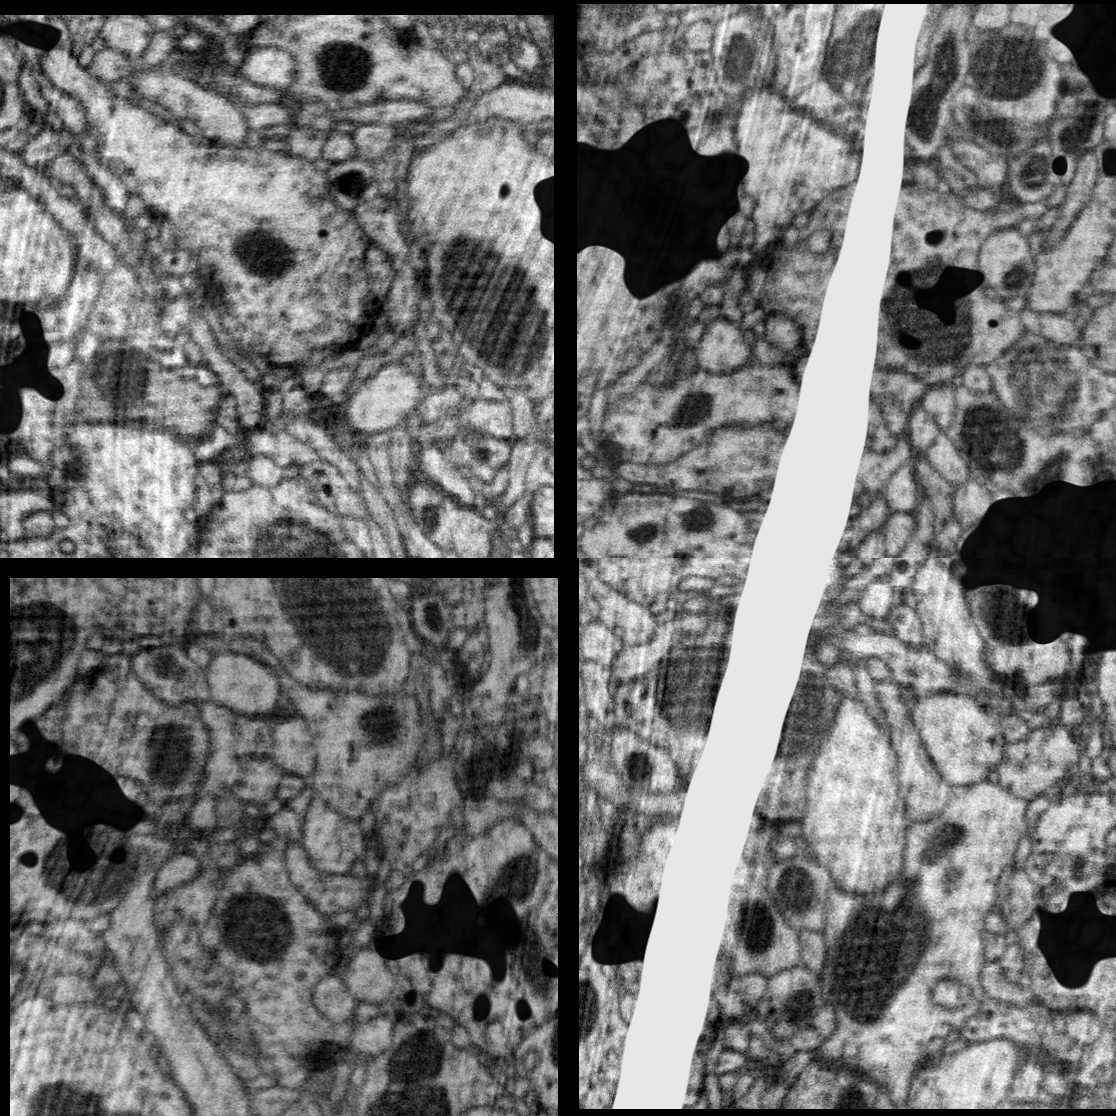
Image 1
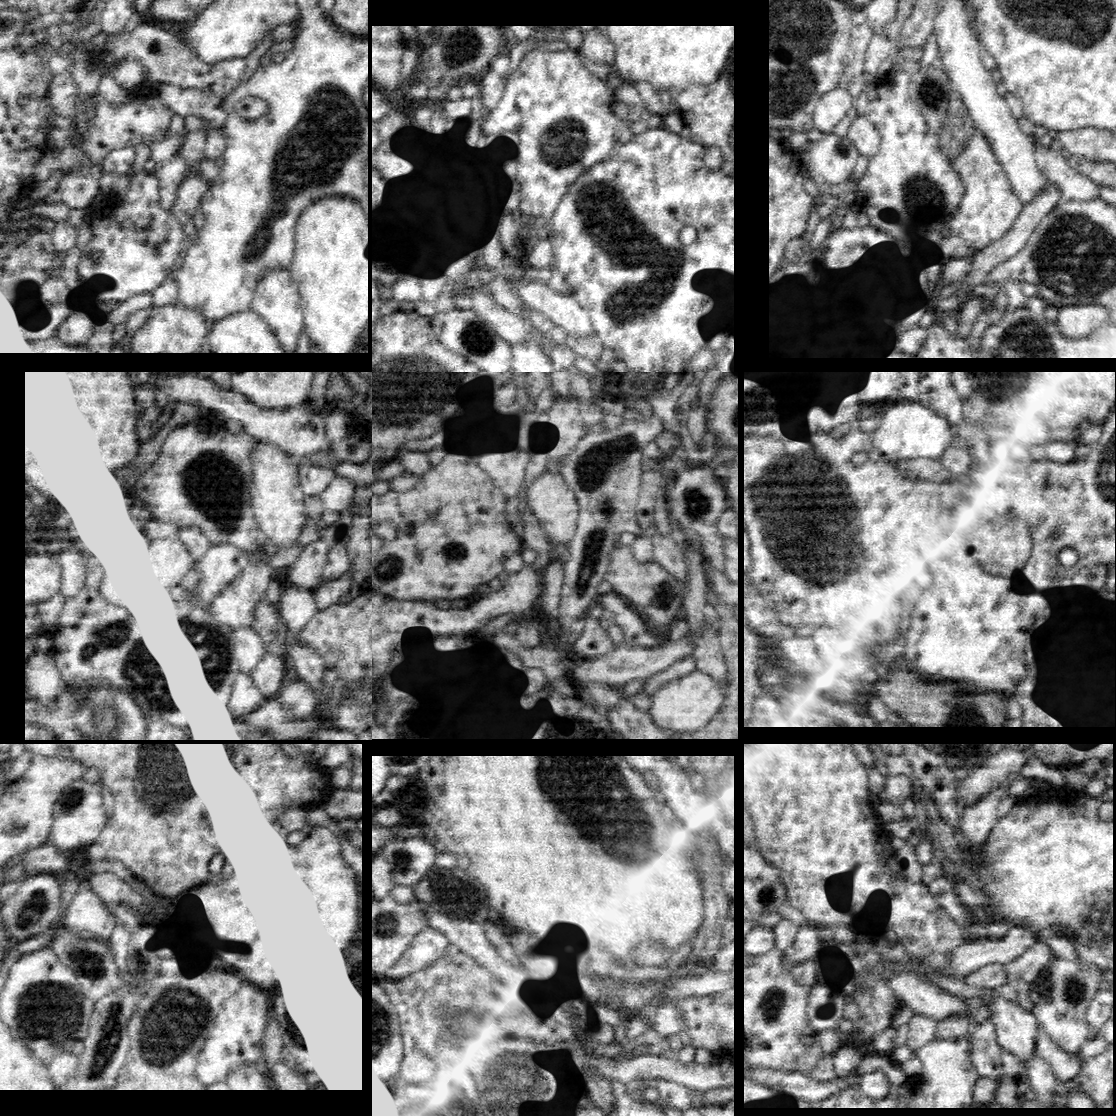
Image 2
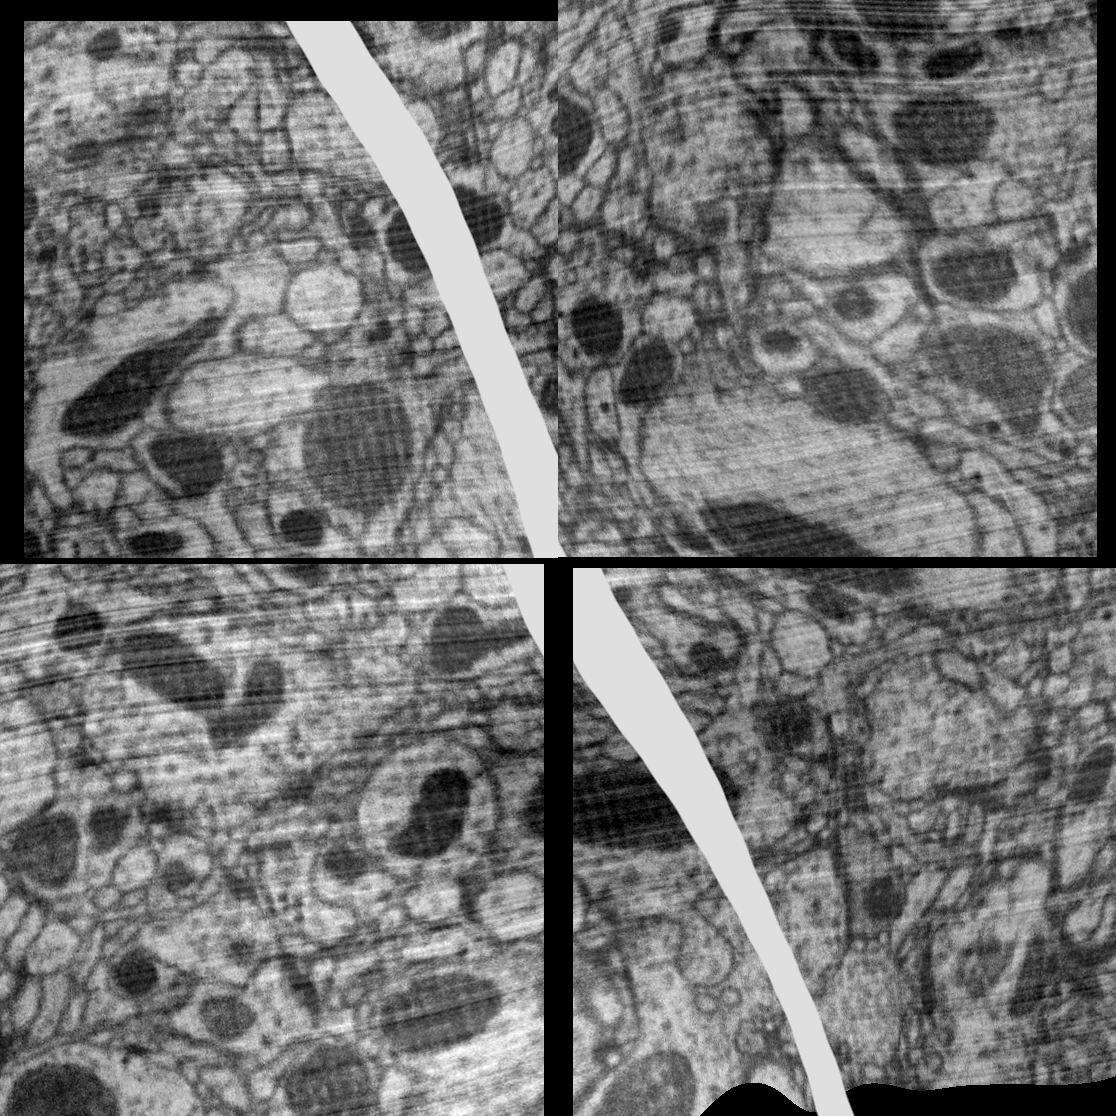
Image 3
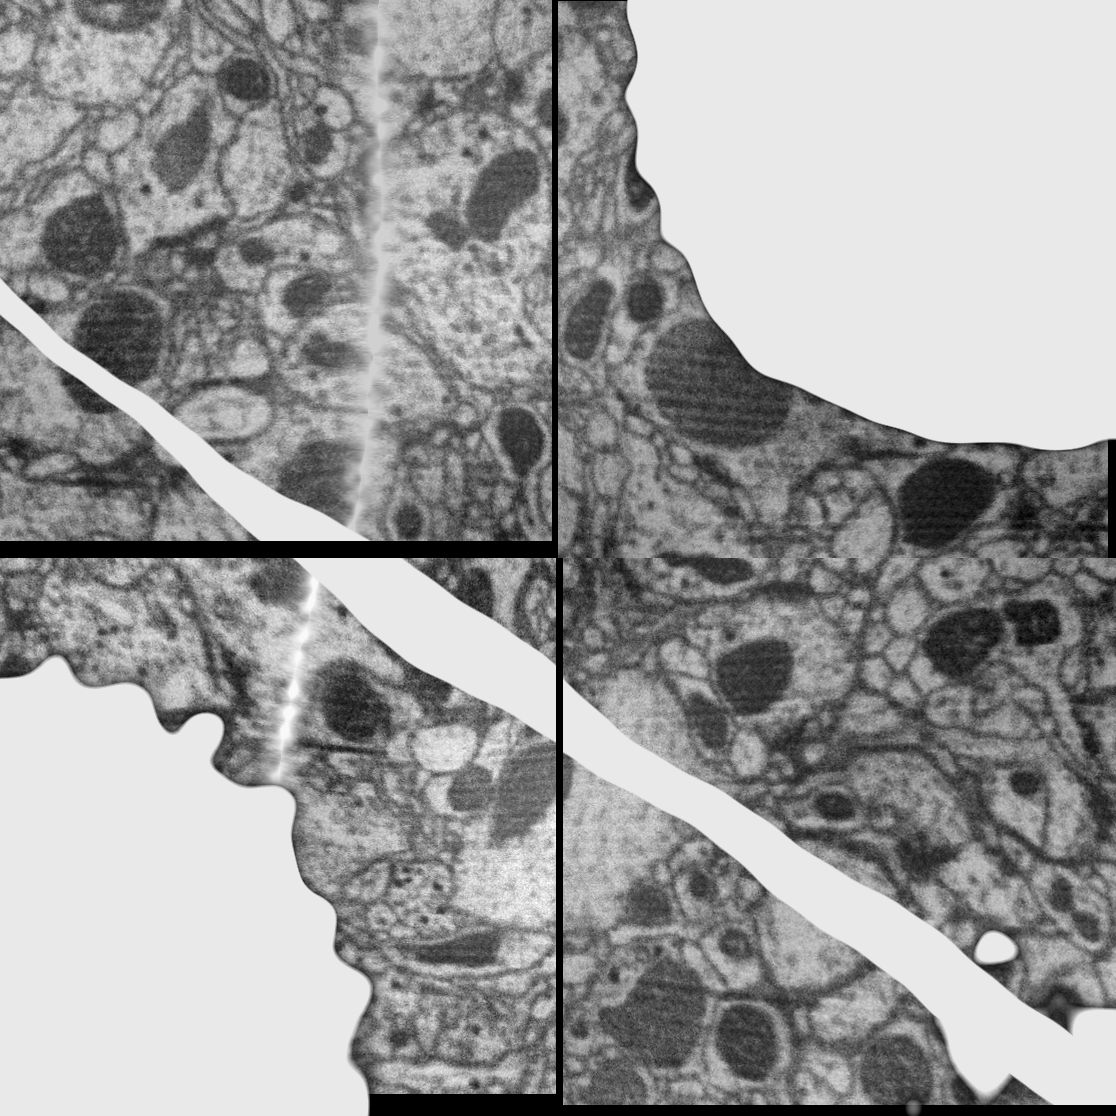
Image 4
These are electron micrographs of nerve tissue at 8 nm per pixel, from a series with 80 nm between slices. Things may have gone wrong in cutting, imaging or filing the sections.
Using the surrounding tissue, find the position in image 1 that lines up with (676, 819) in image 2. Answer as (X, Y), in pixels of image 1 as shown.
(420, 295)

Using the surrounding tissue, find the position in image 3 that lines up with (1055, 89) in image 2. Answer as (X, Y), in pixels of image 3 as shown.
(163, 1105)

